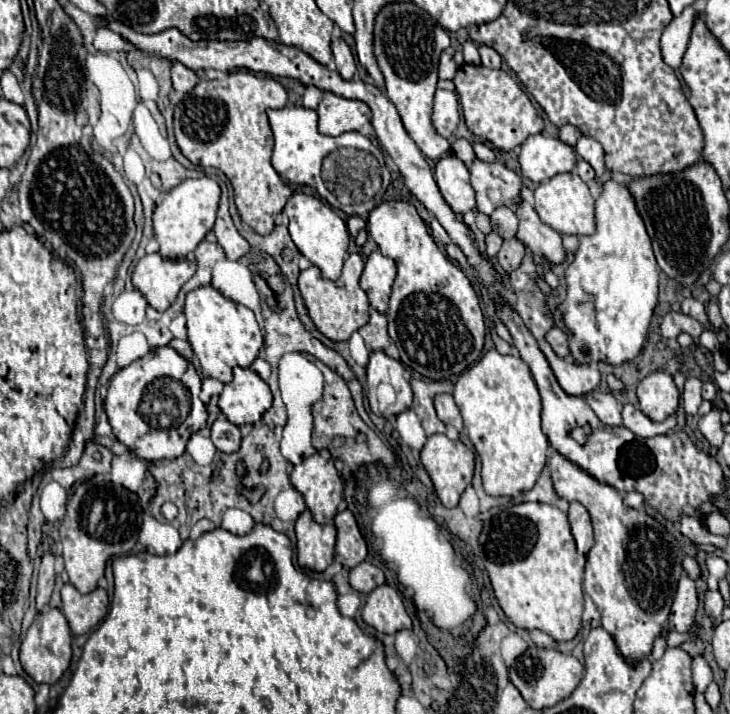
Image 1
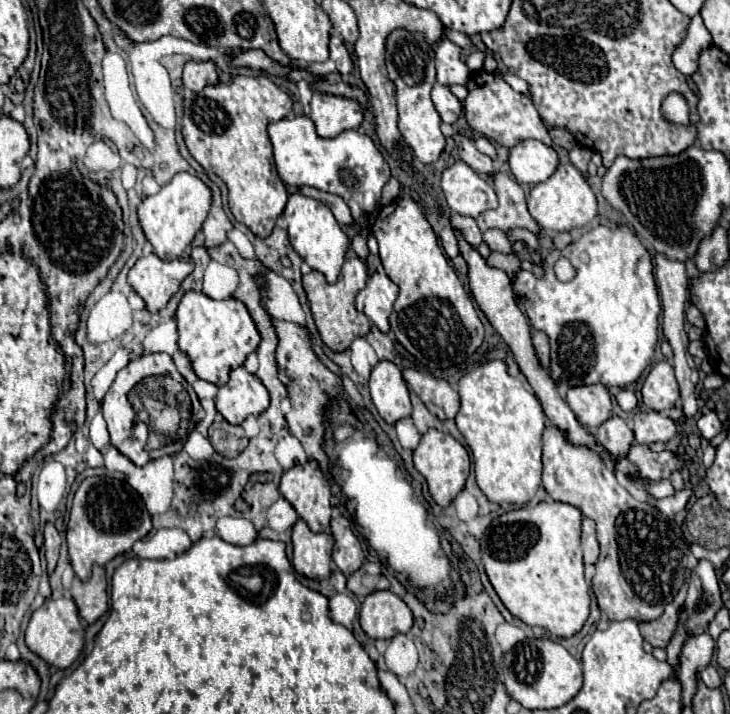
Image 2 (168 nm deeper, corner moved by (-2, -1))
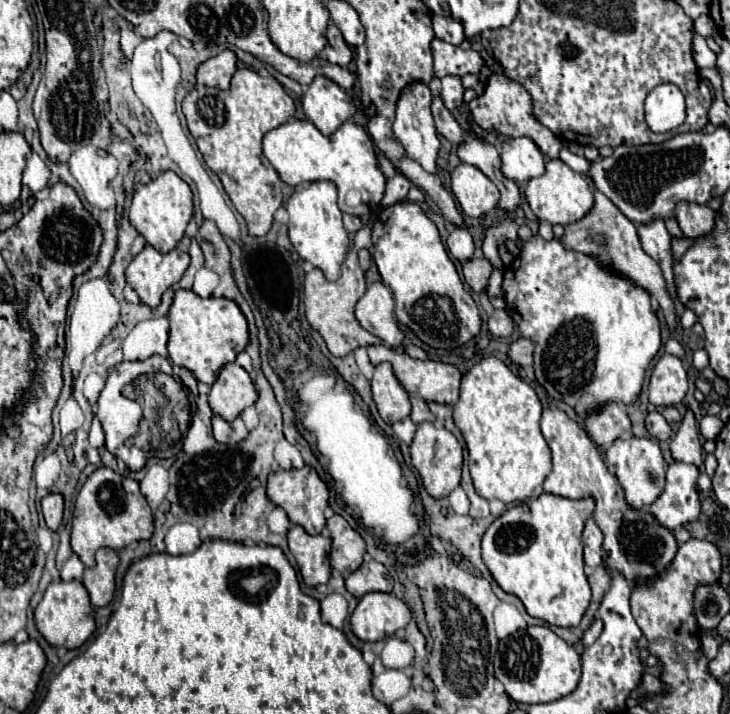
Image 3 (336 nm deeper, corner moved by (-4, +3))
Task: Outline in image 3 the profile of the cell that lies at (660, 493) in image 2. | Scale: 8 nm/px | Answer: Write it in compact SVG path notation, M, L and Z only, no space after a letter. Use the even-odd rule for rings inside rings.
M635 436L617 438L613 444L605 446L605 464L607 464L609 472L615 474L619 484L623 486L627 504L631 508L647 508L647 506L651 506L665 488L665 476L667 476L669 464L665 464L661 448L659 448L659 444L655 440L635 438Z

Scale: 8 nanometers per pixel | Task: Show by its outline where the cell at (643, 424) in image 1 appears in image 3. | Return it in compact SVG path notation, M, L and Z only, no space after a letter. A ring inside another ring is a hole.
M649 412L645 418L645 428L657 440L669 440L673 434L669 422L663 418L661 412Z

